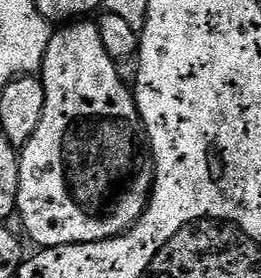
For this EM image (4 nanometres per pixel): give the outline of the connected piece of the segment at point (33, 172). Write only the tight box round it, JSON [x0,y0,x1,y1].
[17,21,155,249]

